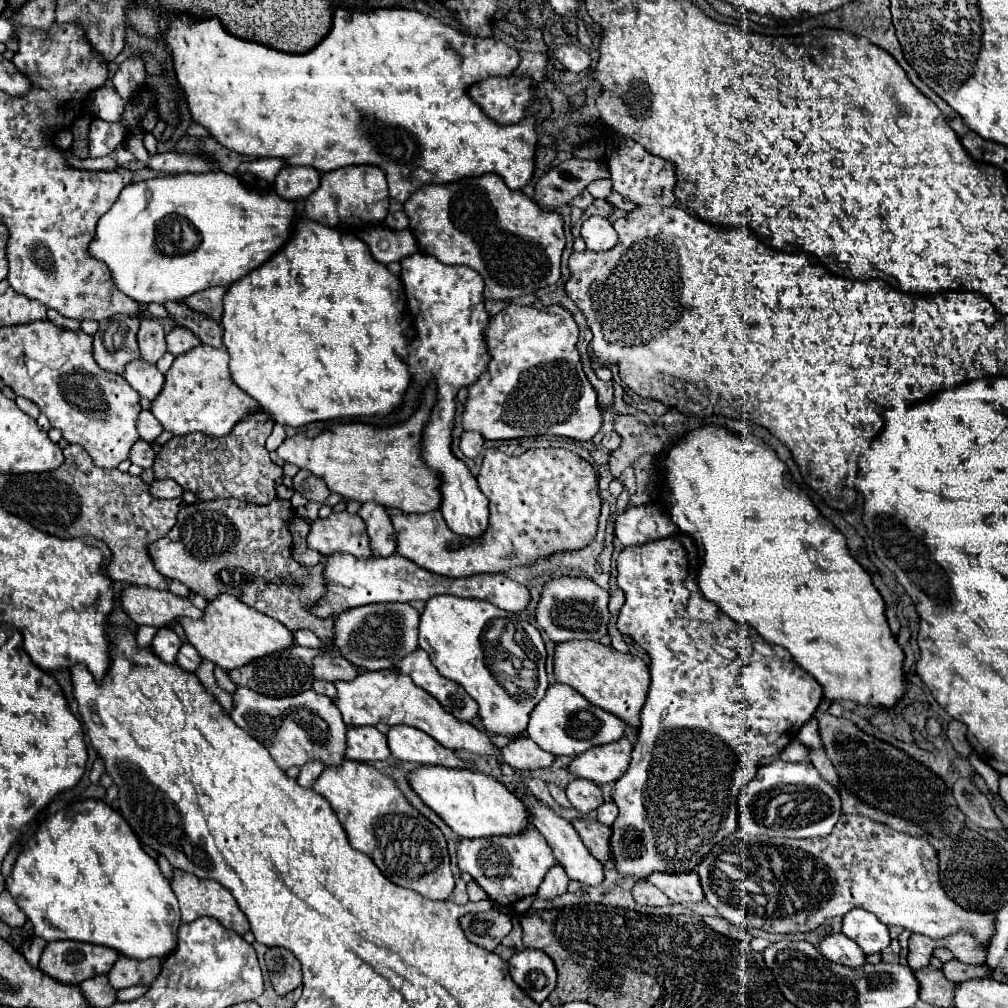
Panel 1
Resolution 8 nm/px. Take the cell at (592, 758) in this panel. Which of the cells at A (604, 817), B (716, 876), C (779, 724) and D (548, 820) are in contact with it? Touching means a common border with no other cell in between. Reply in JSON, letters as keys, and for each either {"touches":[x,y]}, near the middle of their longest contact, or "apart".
{"A":"apart","B":"apart","C":{"touches":[629,761]},"D":"apart"}

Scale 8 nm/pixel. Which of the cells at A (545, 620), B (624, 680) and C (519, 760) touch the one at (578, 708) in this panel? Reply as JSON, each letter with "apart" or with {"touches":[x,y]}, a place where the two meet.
{"A":"apart","B":{"touches":[591,702]},"C":{"touches":[539,745]}}

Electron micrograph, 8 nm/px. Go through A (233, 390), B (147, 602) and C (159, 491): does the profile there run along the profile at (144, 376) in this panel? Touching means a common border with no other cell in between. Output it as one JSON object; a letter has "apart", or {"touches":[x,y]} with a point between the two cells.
{"A":{"touches":[161,389]},"B":"apart","C":"apart"}

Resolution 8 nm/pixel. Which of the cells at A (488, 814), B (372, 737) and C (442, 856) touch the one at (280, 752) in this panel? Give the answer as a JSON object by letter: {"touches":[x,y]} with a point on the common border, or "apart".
{"A":"apart","B":{"touches":[346,742]},"C":{"touches":[336,766]}}

